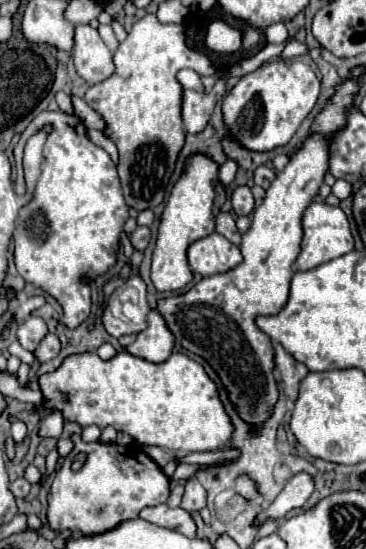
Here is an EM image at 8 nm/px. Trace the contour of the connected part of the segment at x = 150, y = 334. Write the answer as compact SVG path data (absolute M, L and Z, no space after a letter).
M156 310L148 312L148 328L138 334L138 338L126 346L126 352L144 358L148 362L164 362L174 348L172 332L164 326L164 318Z

